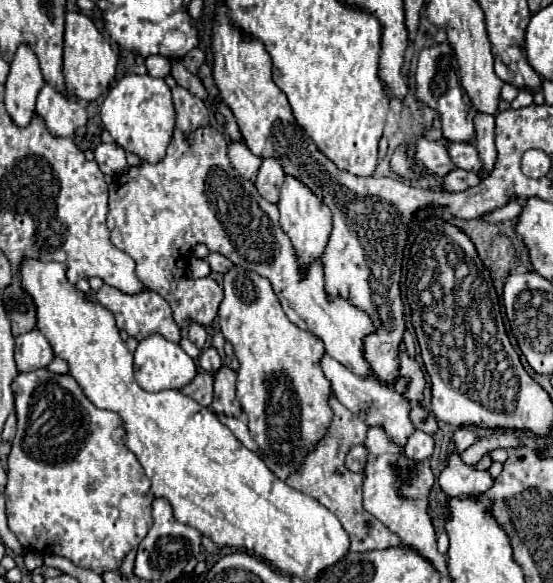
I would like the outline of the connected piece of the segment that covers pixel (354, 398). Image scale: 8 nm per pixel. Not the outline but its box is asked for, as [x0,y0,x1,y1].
[322,354,414,446]

